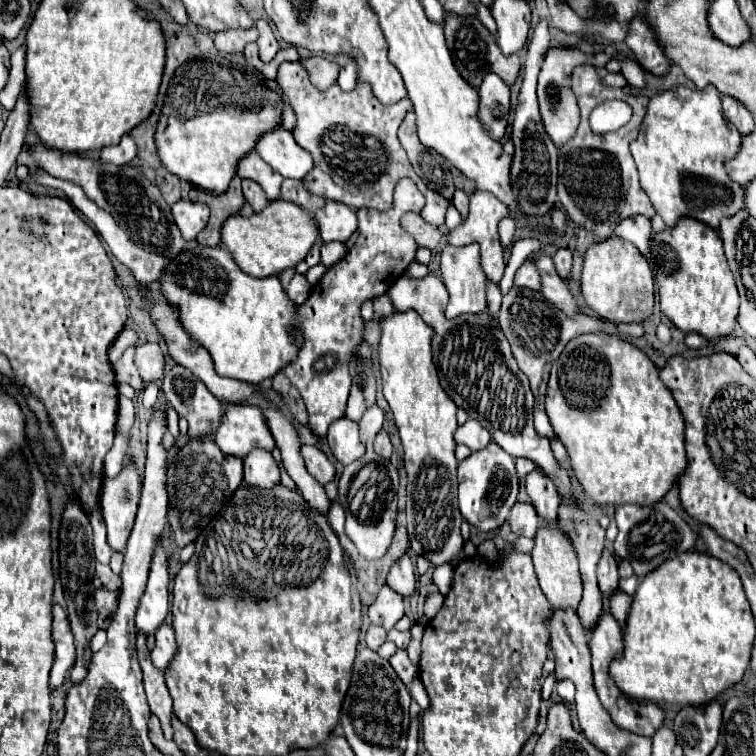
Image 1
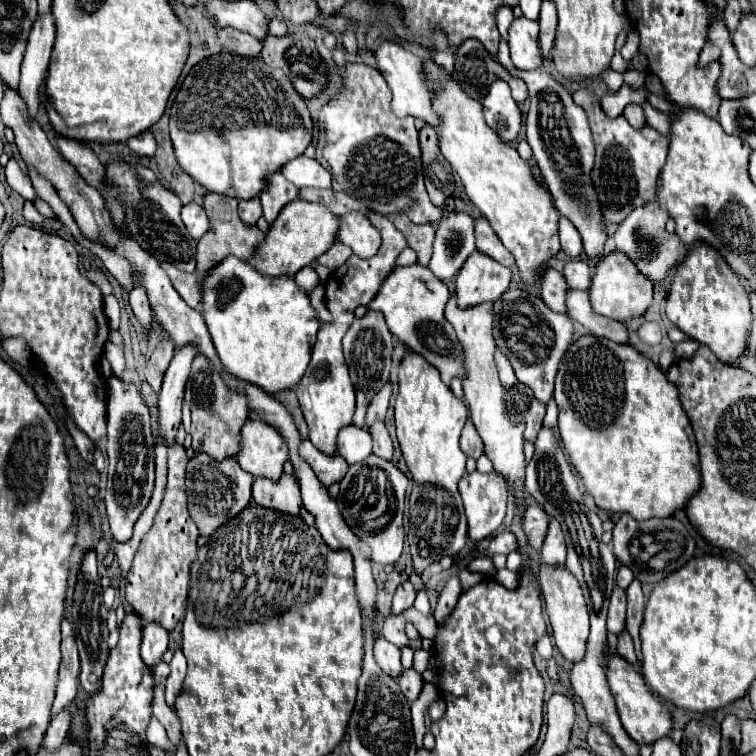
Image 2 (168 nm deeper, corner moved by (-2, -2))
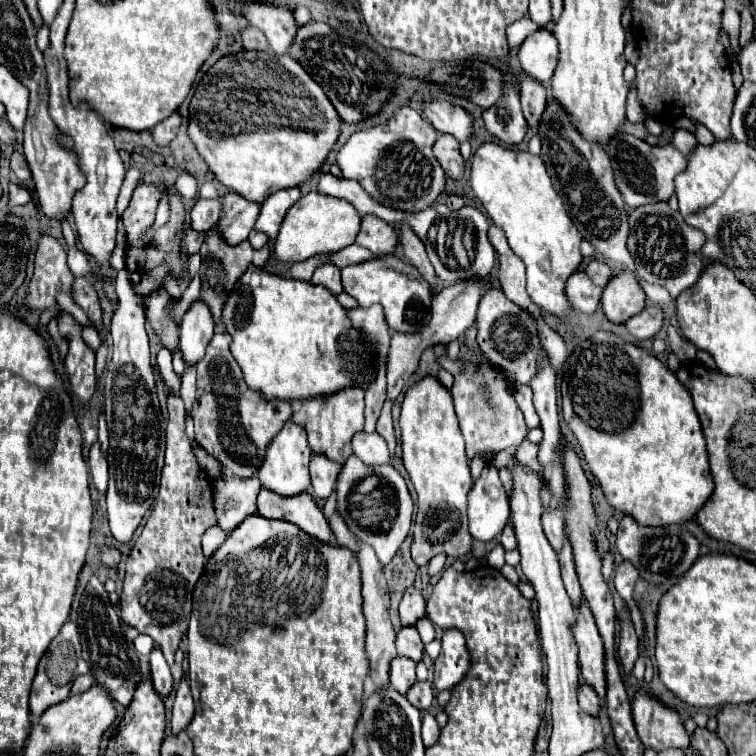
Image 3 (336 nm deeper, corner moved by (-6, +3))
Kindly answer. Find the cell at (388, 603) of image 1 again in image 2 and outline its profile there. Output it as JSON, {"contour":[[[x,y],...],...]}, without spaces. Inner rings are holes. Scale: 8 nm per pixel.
{"contour":[[[407,610],[407,614],[389,614],[387,618],[383,618],[383,628],[381,628],[381,636],[389,642],[393,642],[395,646],[407,646],[409,644],[409,638],[405,636],[405,624],[407,622],[413,622],[419,630],[423,626],[429,626],[427,622],[429,620],[421,620],[419,612],[413,612],[413,610]]]}

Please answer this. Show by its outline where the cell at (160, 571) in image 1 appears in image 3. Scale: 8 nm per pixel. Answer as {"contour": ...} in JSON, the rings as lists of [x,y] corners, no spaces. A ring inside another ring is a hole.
{"contour":[[[155,647],[151,653],[151,679],[153,679],[153,689],[159,693],[161,699],[165,699],[173,691],[173,677],[159,647]]]}

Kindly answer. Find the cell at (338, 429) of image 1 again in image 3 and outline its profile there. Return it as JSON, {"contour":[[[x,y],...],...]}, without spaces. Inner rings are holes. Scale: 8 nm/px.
{"contour":[[[357,433],[353,437],[353,453],[365,463],[365,465],[385,465],[391,461],[391,453],[387,449],[387,443],[377,433]]]}

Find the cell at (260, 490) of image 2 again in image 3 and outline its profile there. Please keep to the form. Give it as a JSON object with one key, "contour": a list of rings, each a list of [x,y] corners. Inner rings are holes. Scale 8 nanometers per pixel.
{"contour":[[[267,489],[259,493],[259,515],[267,519],[283,519],[297,525],[307,535],[331,545],[335,543],[333,531],[323,515],[323,511],[315,505],[309,493],[301,493],[295,497],[281,497]]]}

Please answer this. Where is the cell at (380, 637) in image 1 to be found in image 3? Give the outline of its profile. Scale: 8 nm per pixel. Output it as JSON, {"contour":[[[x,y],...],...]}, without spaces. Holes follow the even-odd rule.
{"contour":[[[397,657],[391,663],[391,687],[397,689],[401,695],[415,683],[415,663],[405,657]]]}

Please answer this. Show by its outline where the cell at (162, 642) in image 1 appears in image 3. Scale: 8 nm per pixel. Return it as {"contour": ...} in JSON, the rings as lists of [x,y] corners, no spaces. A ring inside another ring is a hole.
{"contour":[[[187,679],[181,681],[177,697],[175,697],[175,705],[173,705],[173,715],[171,715],[171,733],[179,733],[185,731],[187,725],[191,723],[191,717],[195,713],[193,707],[193,697],[191,697],[191,689]]]}

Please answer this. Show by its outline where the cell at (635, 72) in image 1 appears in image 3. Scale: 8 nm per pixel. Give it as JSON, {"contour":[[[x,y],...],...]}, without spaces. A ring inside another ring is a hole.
{"contour":[[[681,129],[675,131],[675,135],[673,135],[673,147],[679,149],[683,155],[691,153],[691,149],[695,149],[695,145],[699,145],[699,143],[697,143],[697,139],[695,139],[693,133],[681,131]]]}

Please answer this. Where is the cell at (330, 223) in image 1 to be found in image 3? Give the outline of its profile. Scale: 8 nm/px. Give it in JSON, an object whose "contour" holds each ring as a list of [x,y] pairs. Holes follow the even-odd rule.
{"contour":[[[369,215],[361,223],[357,243],[367,247],[373,255],[393,255],[399,245],[399,235],[393,225]]]}

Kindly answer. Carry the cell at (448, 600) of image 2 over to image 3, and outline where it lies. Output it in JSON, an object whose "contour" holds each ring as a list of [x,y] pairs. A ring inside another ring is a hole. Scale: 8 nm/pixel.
{"contour":[[[443,633],[443,649],[434,661],[434,686],[437,691],[453,689],[469,669],[469,653],[463,633]]]}

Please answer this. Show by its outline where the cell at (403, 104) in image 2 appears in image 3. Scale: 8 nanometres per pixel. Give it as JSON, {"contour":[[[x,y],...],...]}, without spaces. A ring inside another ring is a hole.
{"contour":[[[431,101],[423,107],[423,117],[439,131],[457,137],[459,143],[465,143],[473,137],[473,123],[467,111],[449,101]]]}

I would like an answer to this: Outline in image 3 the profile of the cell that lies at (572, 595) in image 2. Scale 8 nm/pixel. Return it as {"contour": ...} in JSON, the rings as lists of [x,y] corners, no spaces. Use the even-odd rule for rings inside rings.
{"contour":[[[583,601],[583,605],[575,611],[577,613],[577,623],[573,625],[573,635],[579,645],[579,671],[581,677],[587,685],[591,685],[599,697],[605,697],[605,649],[603,649],[603,639],[599,637],[599,629],[595,625],[595,619],[591,617],[589,605]]]}

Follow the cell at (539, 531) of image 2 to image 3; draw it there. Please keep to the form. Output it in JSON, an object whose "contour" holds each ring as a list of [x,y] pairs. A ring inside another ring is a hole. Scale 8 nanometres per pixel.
{"contour":[[[551,509],[547,513],[541,515],[541,525],[543,531],[547,535],[547,541],[551,543],[551,547],[559,553],[559,549],[563,547],[565,541],[565,529],[563,529],[563,511],[561,509]]]}

